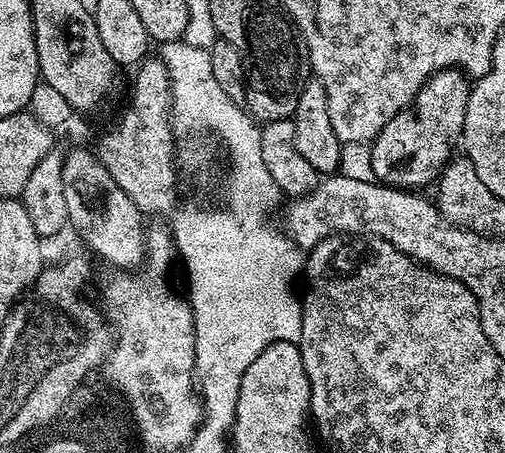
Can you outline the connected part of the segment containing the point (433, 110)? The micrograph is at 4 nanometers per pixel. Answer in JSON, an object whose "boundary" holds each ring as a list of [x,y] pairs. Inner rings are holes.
{"boundary":[[[445,69],[432,74],[422,85],[422,90],[414,96],[412,111],[403,111],[388,119],[380,135],[375,137],[370,145],[370,158],[375,178],[381,184],[407,191],[418,191],[423,188],[421,185],[426,185],[429,181],[430,184],[435,182],[439,173],[445,169],[446,162],[455,156],[456,146],[459,144],[464,127],[464,115],[468,111],[471,88],[471,82],[461,69]]]}

